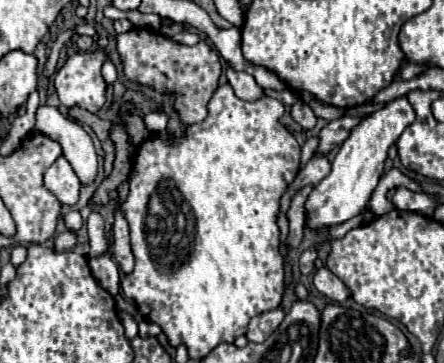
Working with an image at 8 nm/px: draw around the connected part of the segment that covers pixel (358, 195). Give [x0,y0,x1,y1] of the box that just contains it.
[306,96,416,228]

